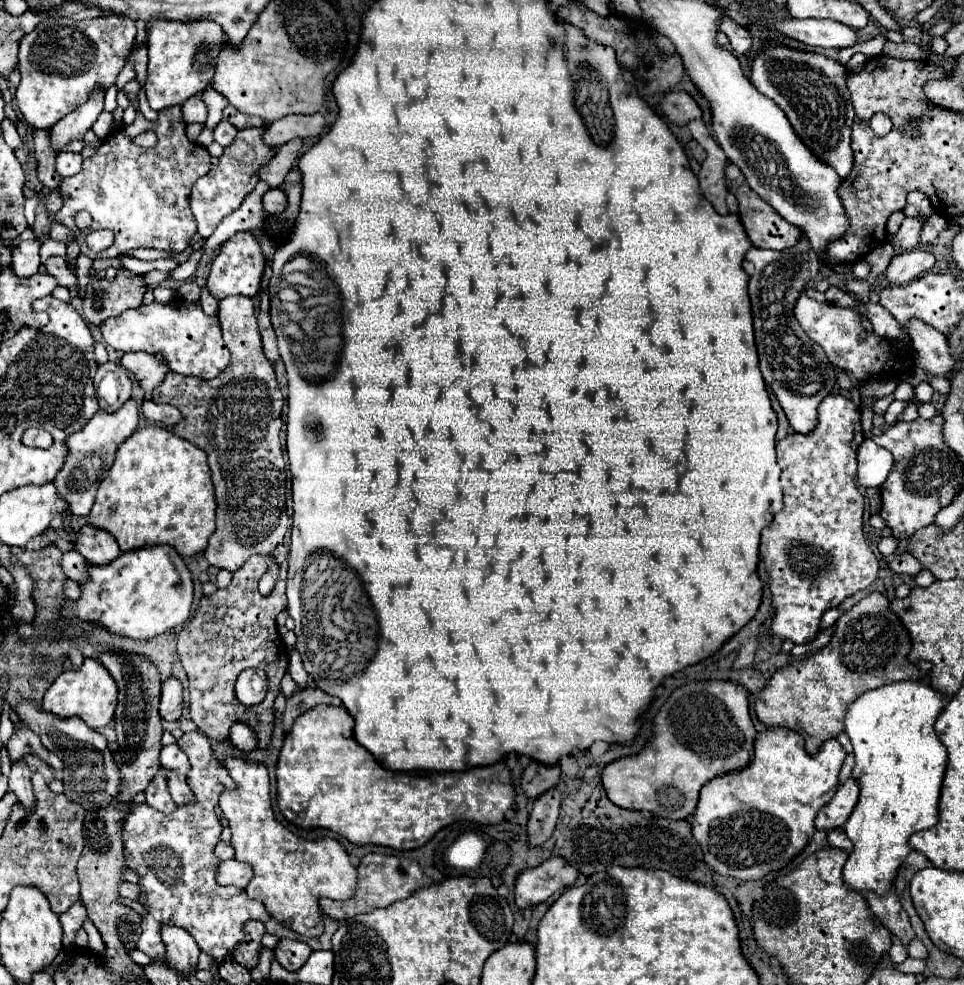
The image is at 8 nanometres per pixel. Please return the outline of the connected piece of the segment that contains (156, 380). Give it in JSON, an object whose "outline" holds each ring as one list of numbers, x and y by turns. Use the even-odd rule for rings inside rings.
{"outline":[[138,351,138,353,124,353,122,357,122,367,132,371,140,383,140,387,150,393,156,385,160,385,160,381,166,377,166,373,170,371,166,363,158,361,154,355]]}

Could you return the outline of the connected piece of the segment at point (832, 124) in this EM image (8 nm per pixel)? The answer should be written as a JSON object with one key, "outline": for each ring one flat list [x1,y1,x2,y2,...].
{"outline":[[768,43,760,55,756,55,750,69,752,85,770,97,790,119,800,139,810,151,832,165,842,177,852,169,852,147,850,147,850,125,854,121,854,107,846,87,846,67,818,53,804,53,788,49,784,45]]}

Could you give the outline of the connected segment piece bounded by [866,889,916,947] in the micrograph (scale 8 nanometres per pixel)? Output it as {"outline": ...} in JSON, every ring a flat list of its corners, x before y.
{"outline":[[894,889,886,895,886,897,878,897,874,893,866,893,866,903,872,909,872,913,876,915,876,919,894,935,902,941,904,947,910,945,910,941,916,937,906,911,900,905,900,899,896,897]]}

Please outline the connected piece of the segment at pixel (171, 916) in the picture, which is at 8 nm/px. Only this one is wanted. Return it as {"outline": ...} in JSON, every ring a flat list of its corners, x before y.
{"outline":[[198,731,184,733,184,737,177,741,189,757,190,773,188,773,188,787,194,793,194,801,182,807,176,807,172,813,164,815,150,805,132,805,128,809,128,819,124,823,124,845,126,845,126,867,138,873,138,887,142,889,140,903,146,907,146,915,142,915,142,935,138,939,138,949,146,953,152,959,164,959,166,947,160,937,162,925,176,925,184,927,198,943,200,951,210,955,214,961,224,961,228,955,234,953,236,945,240,945,244,937,244,925,250,919,256,921,270,921,270,915,266,913,264,905,260,901,254,901,246,895,244,889,236,887,222,887,216,883,216,869,218,869,218,857,214,855,214,847,220,843,222,825,214,813,214,807,218,805,218,797,224,789,234,789,232,779,228,777,226,769,220,765,220,759,214,755,214,749,210,745,210,739]]}

